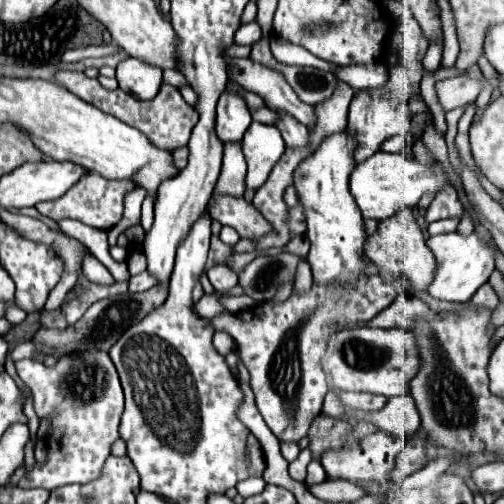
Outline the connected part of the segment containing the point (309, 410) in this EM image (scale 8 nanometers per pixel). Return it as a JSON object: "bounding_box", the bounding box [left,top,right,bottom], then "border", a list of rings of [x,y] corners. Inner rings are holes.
{"bounding_box":[211,274,397,442],"border":[[[371,274],[367,280],[355,282],[351,288],[339,288],[339,286],[319,286],[313,284],[313,288],[303,296],[289,296],[283,304],[275,302],[263,302],[255,308],[243,310],[243,312],[221,312],[215,318],[211,318],[211,326],[215,330],[223,330],[237,342],[237,348],[241,352],[241,360],[245,368],[251,374],[251,390],[255,394],[257,408],[261,416],[265,418],[271,432],[279,438],[279,442],[299,442],[307,438],[309,426],[315,420],[315,416],[321,414],[324,398],[329,391],[329,376],[323,368],[323,360],[329,354],[327,343],[329,336],[337,332],[343,324],[353,322],[365,322],[375,318],[381,310],[393,304],[397,298],[397,288],[393,282],[381,280],[381,276]]]}

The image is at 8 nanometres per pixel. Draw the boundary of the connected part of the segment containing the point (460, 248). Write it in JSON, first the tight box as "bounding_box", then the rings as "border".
{"bounding_box":[427,232,497,302],"border":[[[459,232],[439,234],[431,236],[427,240],[427,246],[437,258],[437,272],[435,280],[429,286],[429,294],[437,300],[449,300],[449,302],[469,302],[471,296],[477,292],[479,286],[483,286],[491,272],[495,270],[495,256],[497,248],[491,246],[487,240],[483,240],[477,232],[471,232],[469,236],[463,236]]]}

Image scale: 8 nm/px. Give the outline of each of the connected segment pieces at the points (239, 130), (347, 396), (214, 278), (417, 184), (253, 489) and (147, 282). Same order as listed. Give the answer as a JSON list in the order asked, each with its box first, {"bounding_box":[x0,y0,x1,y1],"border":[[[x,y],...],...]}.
[{"bounding_box":[215,90,251,142],"border":[[[225,90],[217,104],[217,120],[215,122],[217,122],[215,124],[217,136],[223,142],[241,140],[245,130],[251,124],[251,114],[249,114],[249,108],[247,108],[243,96],[233,90]]]},{"bounding_box":[337,390,387,410],"border":[[[337,390],[337,396],[339,400],[345,404],[345,406],[351,406],[351,408],[357,408],[357,410],[381,410],[387,402],[385,396],[375,396],[375,394],[359,394],[359,392],[343,392],[343,390]]]},{"bounding_box":[207,264,237,294],"border":[[[215,264],[213,268],[209,268],[207,278],[211,280],[215,292],[219,294],[227,294],[233,286],[237,286],[237,274],[223,264]]]},{"bounding_box":[349,152,447,220],"border":[[[375,152],[371,158],[355,166],[349,180],[349,190],[363,214],[363,218],[387,220],[403,208],[415,208],[423,196],[437,196],[447,186],[447,170],[441,162],[421,162],[403,154]]]},{"bounding_box":[237,476,265,498],"border":[[[251,476],[251,478],[237,484],[237,492],[243,498],[249,498],[249,496],[255,496],[255,494],[263,492],[263,488],[265,488],[265,480],[261,476]]]},{"bounding_box":[129,272,157,294],"border":[[[143,272],[143,274],[137,274],[137,276],[131,276],[129,278],[129,292],[135,294],[135,292],[145,292],[149,288],[153,288],[157,284],[157,280],[153,276],[149,276],[149,272]]]}]

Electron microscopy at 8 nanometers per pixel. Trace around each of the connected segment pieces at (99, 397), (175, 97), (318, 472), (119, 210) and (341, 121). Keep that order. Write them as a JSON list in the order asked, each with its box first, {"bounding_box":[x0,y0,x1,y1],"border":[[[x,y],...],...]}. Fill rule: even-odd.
[{"bounding_box":[15,352,123,490],"border":[[[79,352],[61,358],[53,368],[27,358],[15,362],[15,370],[33,392],[33,406],[37,416],[53,416],[53,432],[47,438],[49,458],[45,464],[35,464],[19,482],[19,488],[53,490],[73,482],[83,484],[97,480],[103,474],[107,456],[111,456],[113,442],[121,438],[119,420],[123,414],[123,390],[109,354]]]},{"bounding_box":[55,70,199,152],"border":[[[59,70],[55,74],[55,82],[61,84],[63,88],[67,88],[71,94],[79,96],[81,100],[93,104],[95,108],[103,110],[105,114],[111,114],[115,118],[119,118],[121,122],[137,128],[139,132],[143,132],[149,142],[153,142],[153,146],[157,146],[159,150],[167,150],[167,152],[173,152],[177,148],[183,148],[187,146],[189,142],[189,136],[191,136],[191,130],[193,126],[197,124],[199,120],[199,114],[195,112],[193,106],[189,106],[183,96],[179,94],[177,88],[169,86],[169,84],[163,84],[159,88],[159,94],[153,98],[153,100],[139,100],[127,92],[123,92],[121,88],[117,90],[107,90],[99,84],[99,80],[91,80],[87,78],[83,72],[71,72],[71,70]]]},{"bounding_box":[305,461,326,485],"border":[[[311,461],[307,468],[307,478],[305,483],[313,485],[321,483],[326,478],[326,472],[319,461]]]},{"bounding_box":[35,172,137,230],"border":[[[87,172],[81,176],[81,180],[77,184],[73,184],[61,198],[57,200],[49,200],[49,202],[39,202],[35,208],[43,214],[43,216],[49,216],[53,220],[61,220],[61,218],[75,218],[91,228],[97,228],[97,230],[109,230],[113,228],[115,224],[121,222],[123,218],[123,200],[125,196],[135,190],[137,184],[133,180],[107,180],[99,174],[93,174],[93,172]]]},{"bounding_box":[309,82,355,148],"border":[[[341,82],[339,90],[327,102],[315,106],[317,124],[311,130],[309,148],[317,148],[321,144],[319,140],[323,140],[323,136],[345,130],[345,126],[347,126],[347,108],[349,108],[349,102],[351,102],[353,94],[355,94],[353,88]]]}]

